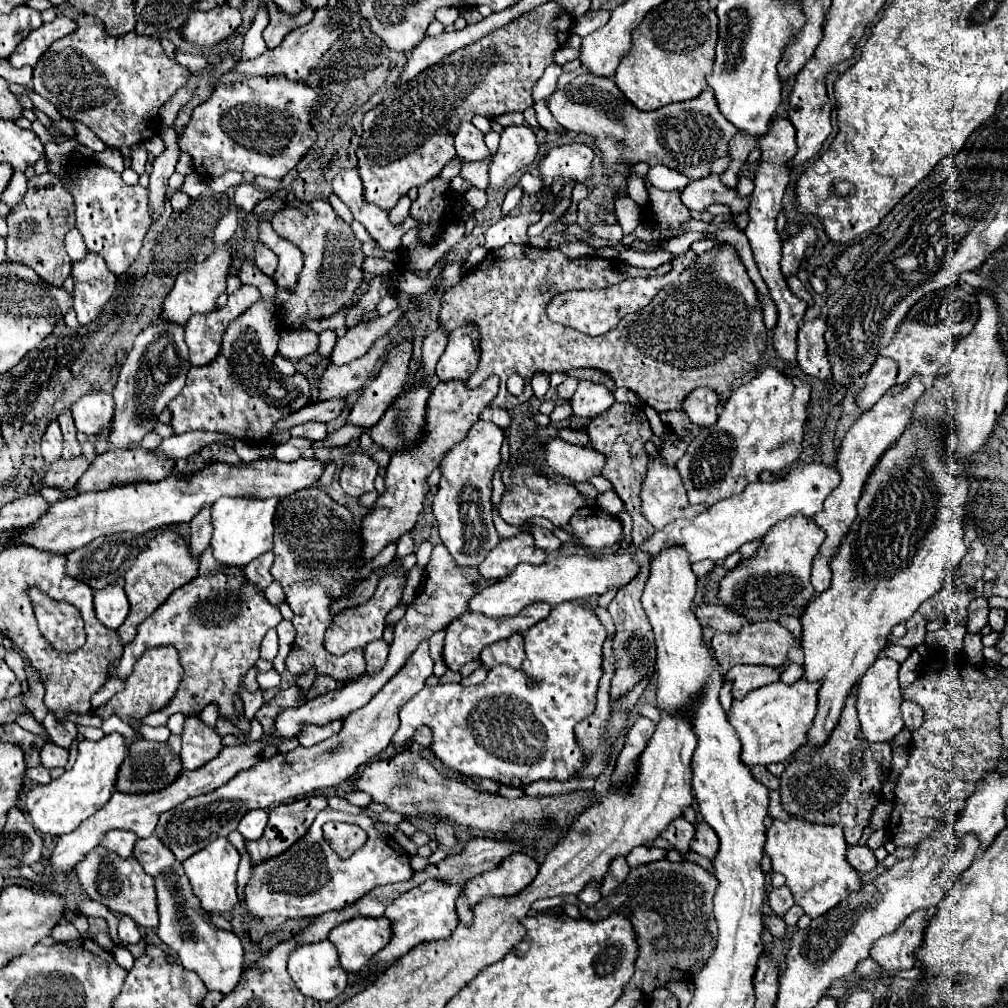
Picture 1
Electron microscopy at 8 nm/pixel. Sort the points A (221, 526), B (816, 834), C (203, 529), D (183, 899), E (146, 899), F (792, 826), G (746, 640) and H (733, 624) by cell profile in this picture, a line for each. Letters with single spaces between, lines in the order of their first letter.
A
B F
C
D
E
G
H

